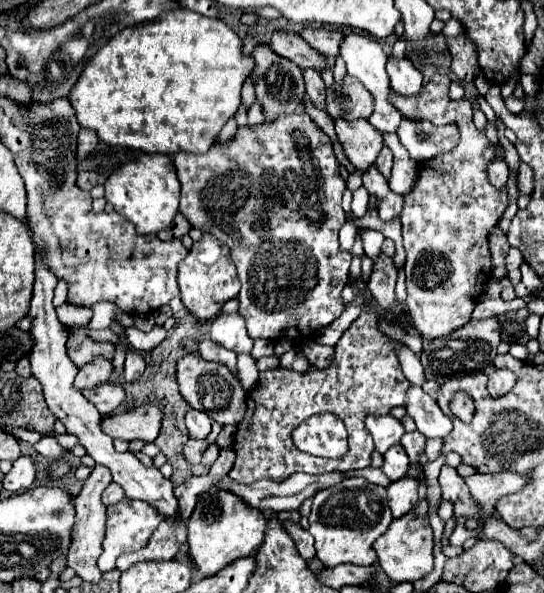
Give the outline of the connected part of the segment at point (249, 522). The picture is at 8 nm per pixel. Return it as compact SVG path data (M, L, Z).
M213 485L205 491L187 521L187 543L189 543L189 557L195 565L195 575L209 577L221 571L225 565L239 557L247 557L257 551L265 535L267 519L257 509L249 509L241 497L233 497L233 493L225 489L217 489Z

